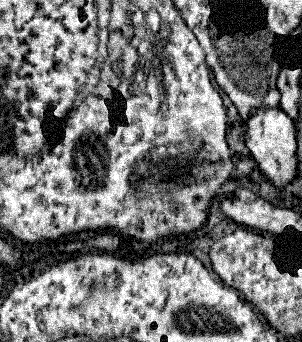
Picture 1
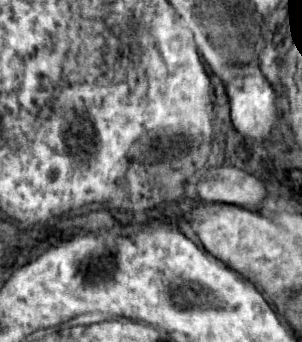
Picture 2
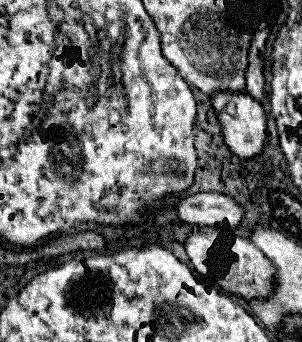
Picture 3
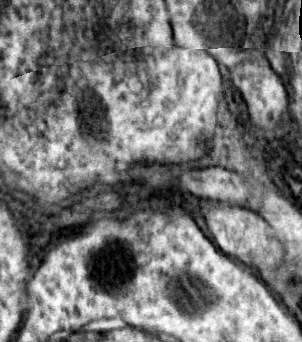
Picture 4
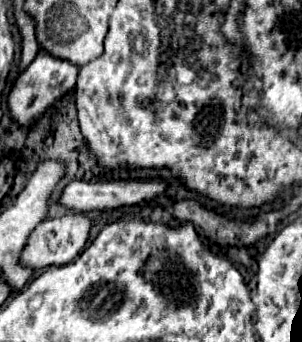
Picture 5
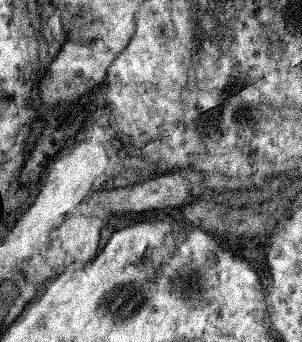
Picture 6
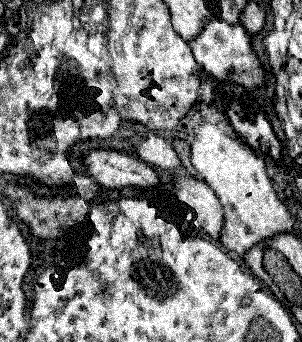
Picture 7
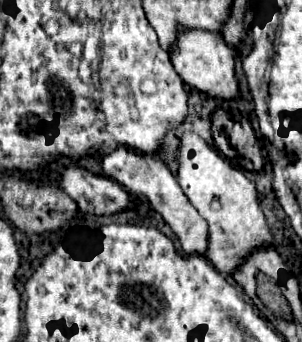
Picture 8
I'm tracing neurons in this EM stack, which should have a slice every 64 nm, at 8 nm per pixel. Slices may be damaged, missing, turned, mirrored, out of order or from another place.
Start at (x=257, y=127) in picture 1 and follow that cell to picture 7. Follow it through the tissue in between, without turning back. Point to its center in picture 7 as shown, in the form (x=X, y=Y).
(x=221, y=48)

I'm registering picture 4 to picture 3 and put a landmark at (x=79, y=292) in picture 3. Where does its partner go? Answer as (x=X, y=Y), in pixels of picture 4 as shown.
(x=100, y=265)

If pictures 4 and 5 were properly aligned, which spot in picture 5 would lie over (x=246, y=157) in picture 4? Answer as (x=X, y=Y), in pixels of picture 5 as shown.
(x=45, y=169)

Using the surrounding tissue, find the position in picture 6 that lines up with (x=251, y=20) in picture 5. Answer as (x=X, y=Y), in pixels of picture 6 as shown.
(x=265, y=6)

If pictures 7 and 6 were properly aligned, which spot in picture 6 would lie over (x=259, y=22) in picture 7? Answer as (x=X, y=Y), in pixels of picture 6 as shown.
(x=54, y=28)

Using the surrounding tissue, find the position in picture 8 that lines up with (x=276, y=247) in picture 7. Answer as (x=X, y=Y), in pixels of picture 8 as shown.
(x=269, y=276)

